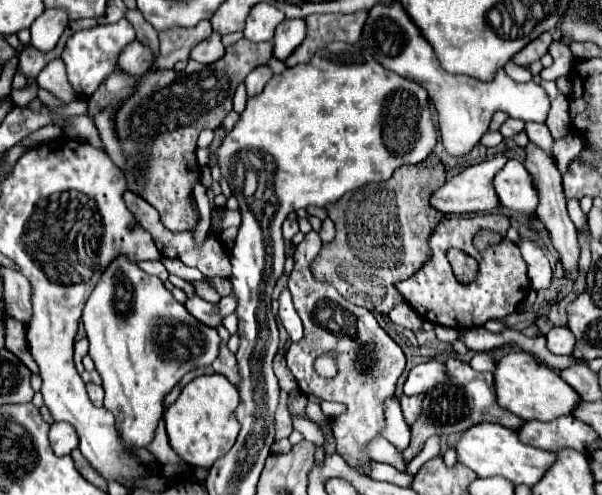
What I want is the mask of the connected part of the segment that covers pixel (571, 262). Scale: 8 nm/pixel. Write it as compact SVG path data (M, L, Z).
M532 144L526 146L526 162L524 162L524 166L530 172L530 176L534 180L534 186L538 188L536 190L538 192L536 214L542 220L542 224L546 226L546 230L550 232L550 240L552 240L552 246L560 254L560 262L562 262L564 274L570 274L574 268L578 268L580 246L578 246L576 226L572 224L572 220L568 218L568 212L566 212L566 198L564 198L564 190L562 190L562 176L556 170L556 164L552 164L552 160L548 158L548 154L544 154L544 150L538 150Z

